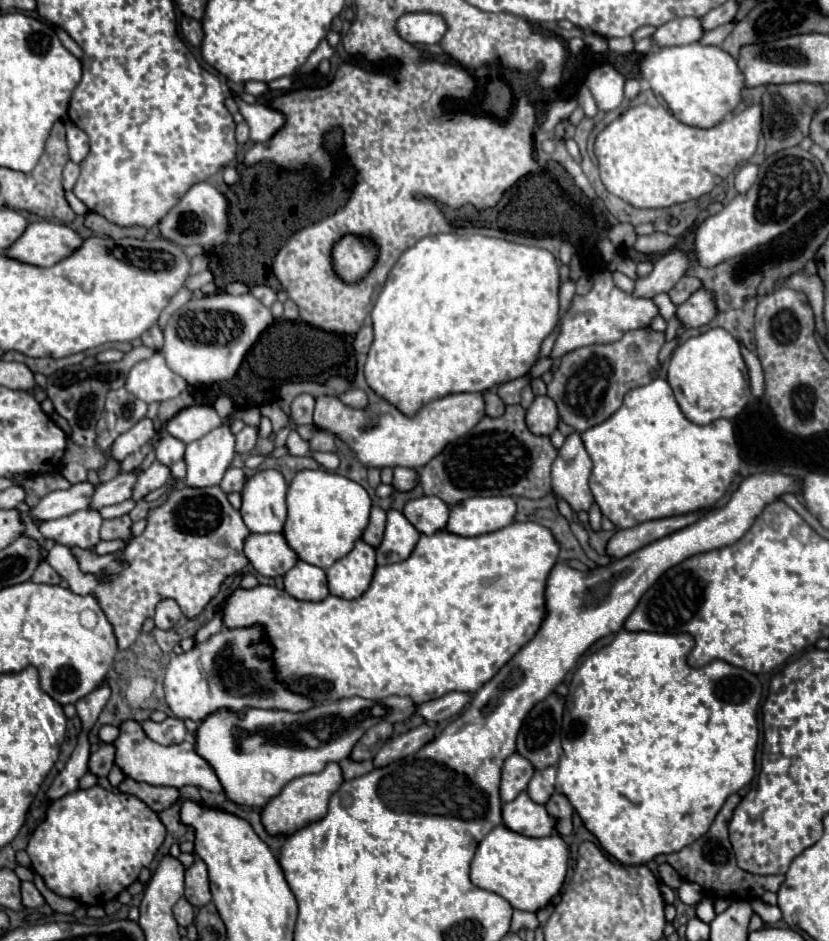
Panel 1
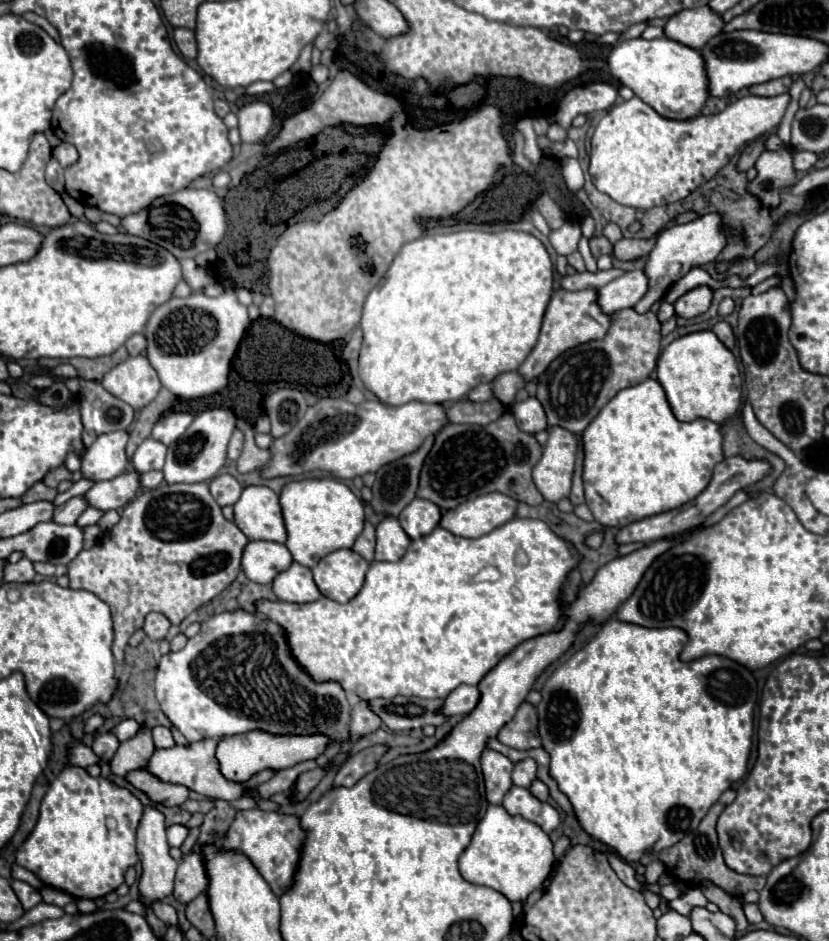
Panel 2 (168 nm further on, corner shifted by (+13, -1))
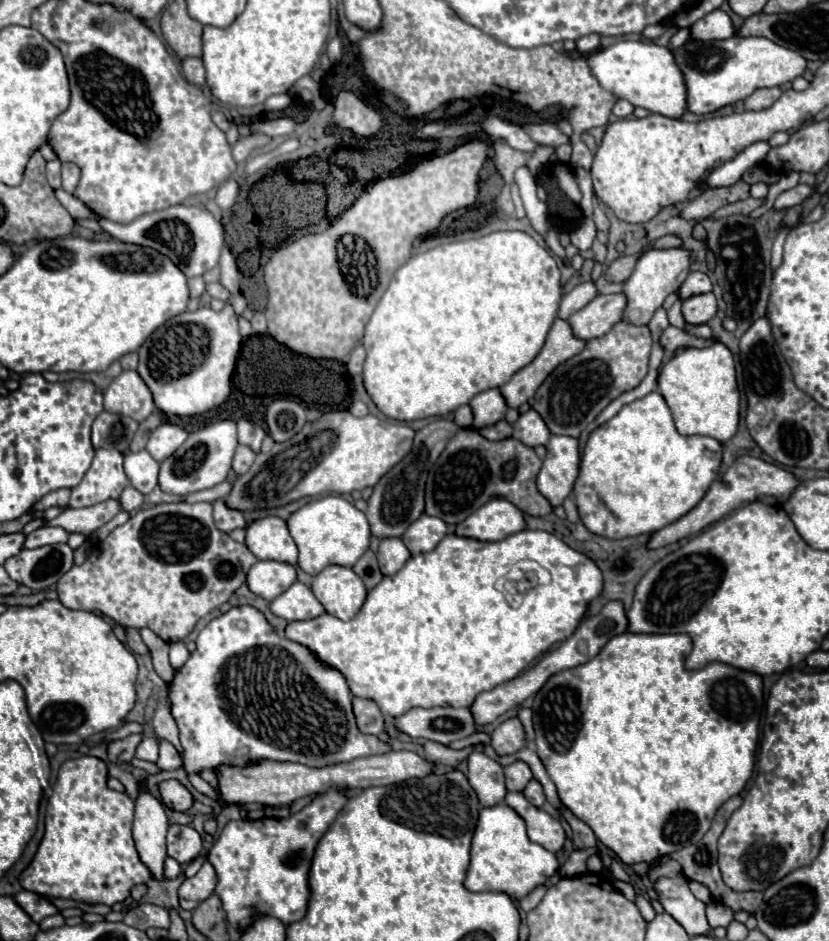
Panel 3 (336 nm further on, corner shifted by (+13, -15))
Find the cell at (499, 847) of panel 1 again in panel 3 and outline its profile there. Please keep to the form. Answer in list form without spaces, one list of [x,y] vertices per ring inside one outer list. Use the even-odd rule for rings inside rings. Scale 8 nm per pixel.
[[[498,803],[494,807],[482,807],[472,837],[470,867],[466,875],[466,889],[470,891],[504,891],[512,899],[522,899],[532,889],[542,885],[548,875],[558,871],[558,859],[542,845],[532,843],[526,835],[526,823],[512,807]]]

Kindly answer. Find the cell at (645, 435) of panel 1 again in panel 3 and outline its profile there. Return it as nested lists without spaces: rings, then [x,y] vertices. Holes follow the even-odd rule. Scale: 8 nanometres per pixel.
[[[658,391],[648,393],[624,405],[612,419],[596,427],[586,441],[580,473],[572,495],[576,499],[578,515],[584,527],[608,539],[624,539],[642,533],[654,533],[698,505],[710,483],[718,477],[722,463],[722,445],[712,437],[684,437],[676,431],[670,409]]]

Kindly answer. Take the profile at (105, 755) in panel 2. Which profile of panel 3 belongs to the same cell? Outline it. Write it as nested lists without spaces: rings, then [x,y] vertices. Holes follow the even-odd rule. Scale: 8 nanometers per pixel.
[[[128,735],[126,739],[118,739],[118,741],[112,741],[108,745],[108,759],[110,761],[132,761],[134,753],[136,753],[136,747],[138,743],[142,741],[142,735]]]

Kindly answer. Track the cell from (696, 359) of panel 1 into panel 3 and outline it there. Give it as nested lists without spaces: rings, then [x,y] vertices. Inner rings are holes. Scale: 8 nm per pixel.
[[[714,341],[704,349],[686,349],[662,365],[658,377],[658,391],[666,399],[676,429],[682,435],[708,435],[720,443],[734,437],[740,421],[740,393],[730,349]]]

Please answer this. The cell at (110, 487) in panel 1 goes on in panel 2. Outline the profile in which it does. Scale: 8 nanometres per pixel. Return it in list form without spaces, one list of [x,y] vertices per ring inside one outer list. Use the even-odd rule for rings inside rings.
[[[78,495],[78,497],[72,497],[70,501],[66,501],[64,505],[56,507],[54,511],[54,521],[56,523],[64,523],[64,525],[70,525],[70,523],[76,523],[78,517],[88,509],[88,501],[84,495]]]

